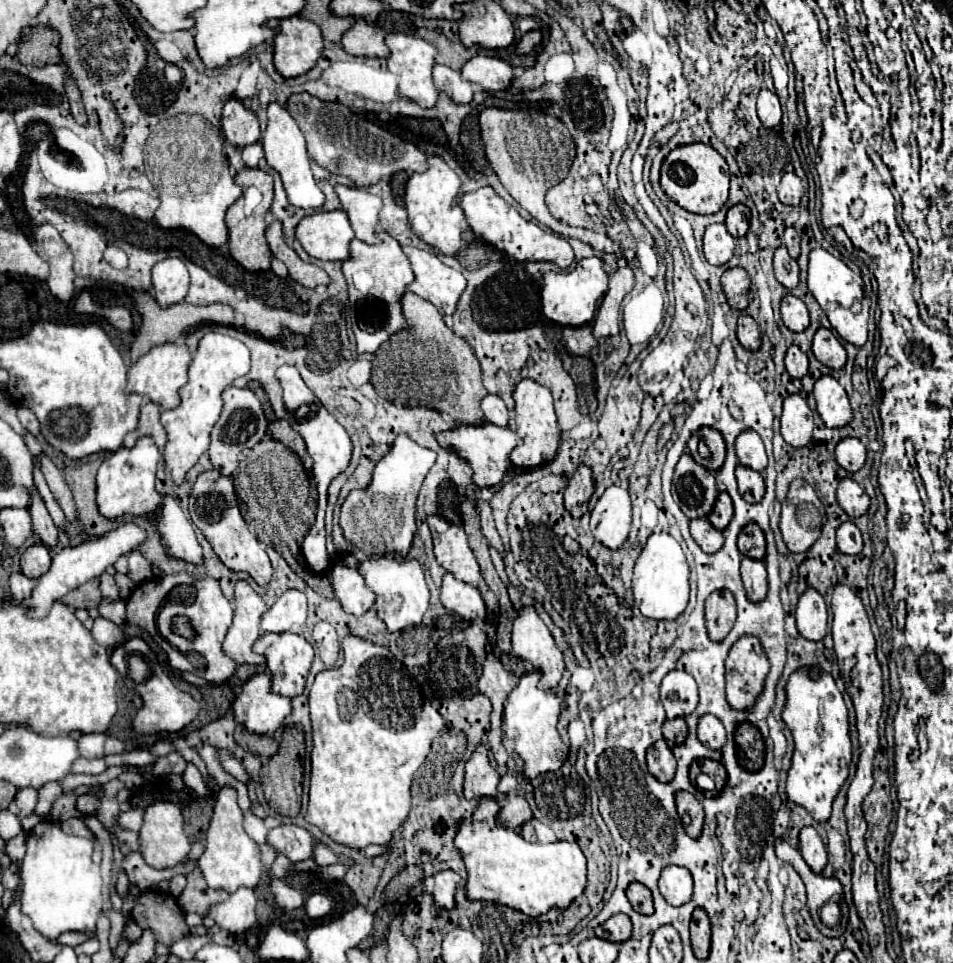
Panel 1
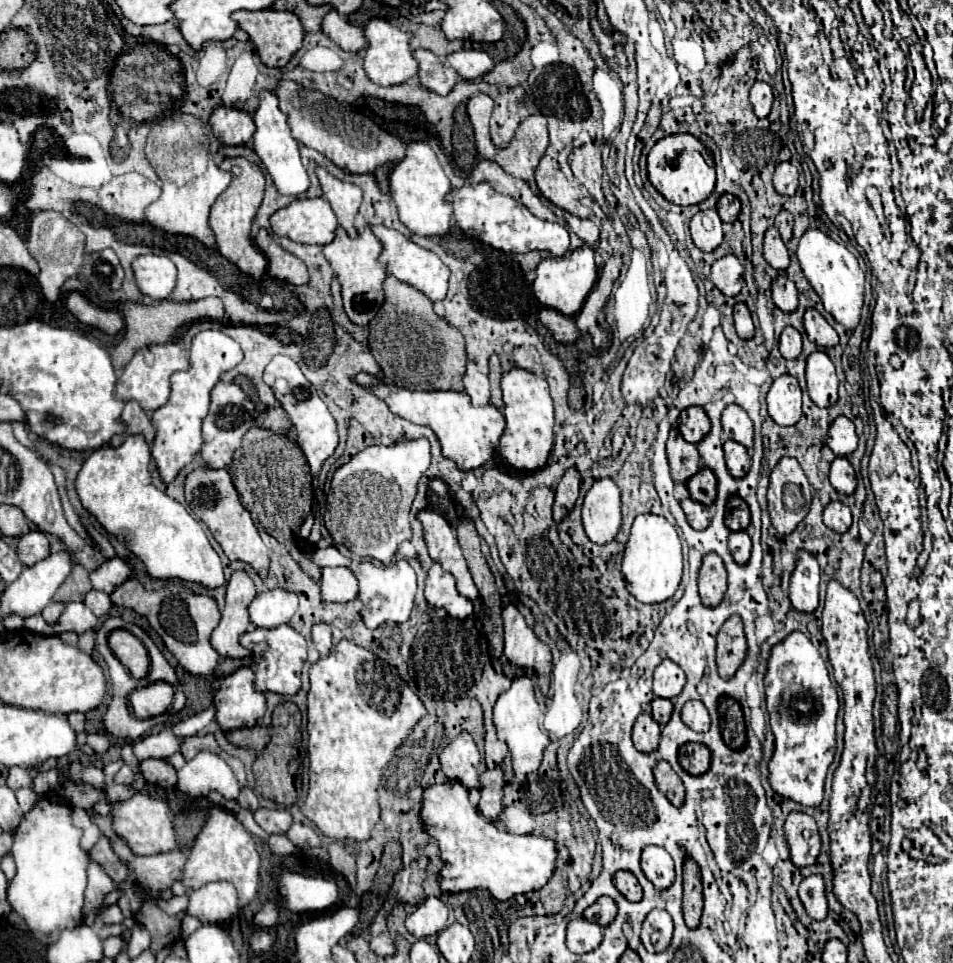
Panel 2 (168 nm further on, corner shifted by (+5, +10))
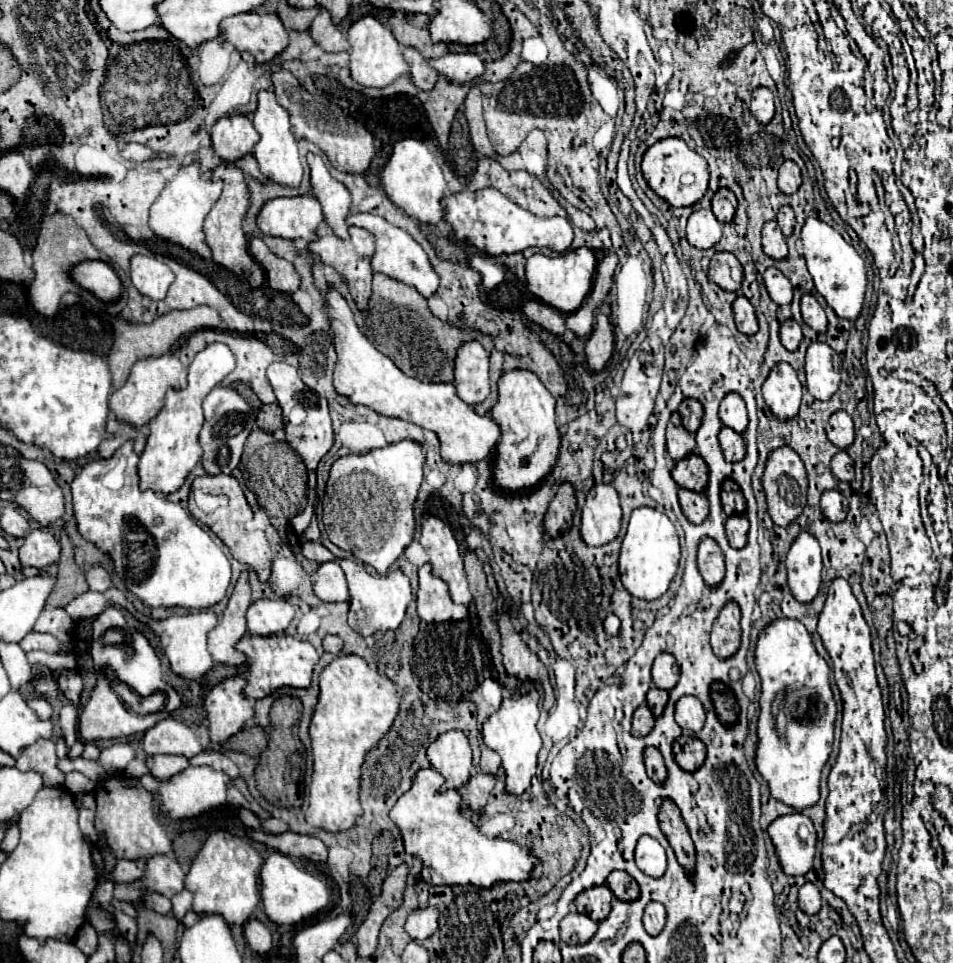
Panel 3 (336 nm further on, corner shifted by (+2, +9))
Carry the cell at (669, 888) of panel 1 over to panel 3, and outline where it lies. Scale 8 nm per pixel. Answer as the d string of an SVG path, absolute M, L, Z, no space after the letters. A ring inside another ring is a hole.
M643 835L637 841L637 849L635 849L635 863L637 867L649 875L659 879L661 875L665 875L665 867L667 867L667 857L665 857L665 849L659 845L657 839Z

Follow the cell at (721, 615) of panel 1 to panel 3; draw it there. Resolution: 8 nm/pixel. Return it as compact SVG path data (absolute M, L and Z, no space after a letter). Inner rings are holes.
M709 537L699 543L697 565L699 565L701 577L705 579L705 585L717 587L717 583L725 579L725 557L721 555L721 549L717 547L717 543Z

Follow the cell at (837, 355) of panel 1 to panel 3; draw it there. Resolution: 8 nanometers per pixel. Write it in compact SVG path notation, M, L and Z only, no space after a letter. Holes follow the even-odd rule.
M803 295L801 299L801 313L803 313L803 321L815 329L817 333L827 333L827 317L823 307L817 303L817 299L813 295Z

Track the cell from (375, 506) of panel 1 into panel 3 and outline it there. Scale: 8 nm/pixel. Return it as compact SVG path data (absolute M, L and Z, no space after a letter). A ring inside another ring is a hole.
M415 441L391 443L383 449L339 457L327 481L327 499L323 501L323 523L329 539L351 551L359 561L387 573L411 543L415 533L413 503L423 481L425 449Z

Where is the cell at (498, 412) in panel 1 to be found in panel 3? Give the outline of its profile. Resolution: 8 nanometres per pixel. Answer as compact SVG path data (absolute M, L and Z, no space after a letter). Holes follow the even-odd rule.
M469 341L457 351L455 387L457 395L469 405L485 401L491 393L489 353L477 341Z

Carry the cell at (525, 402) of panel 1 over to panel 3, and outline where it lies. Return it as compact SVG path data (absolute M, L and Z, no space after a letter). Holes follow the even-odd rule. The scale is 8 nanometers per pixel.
M523 369L503 373L499 379L499 401L489 415L501 427L495 459L495 483L503 491L523 491L539 485L553 469L559 453L559 429L555 423L555 399L541 379Z

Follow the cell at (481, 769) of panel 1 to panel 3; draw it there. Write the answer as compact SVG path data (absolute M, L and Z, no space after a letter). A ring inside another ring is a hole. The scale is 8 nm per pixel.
M447 731L439 735L427 749L431 765L445 777L445 787L461 789L469 783L473 769L473 753L469 739L461 731Z

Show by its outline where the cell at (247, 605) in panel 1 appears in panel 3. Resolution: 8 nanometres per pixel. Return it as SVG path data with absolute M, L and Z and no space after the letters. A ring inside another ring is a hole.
M243 571L233 589L233 595L229 597L229 605L223 611L223 619L207 637L207 645L209 645L209 653L213 655L213 661L235 667L243 665L245 655L237 651L235 645L247 633L245 613L249 605L251 605L251 587L247 579L247 571Z

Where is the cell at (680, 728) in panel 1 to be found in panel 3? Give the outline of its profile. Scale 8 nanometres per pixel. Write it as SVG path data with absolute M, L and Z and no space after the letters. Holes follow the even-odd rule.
M651 689L647 693L647 705L651 709L651 713L655 717L661 717L663 715L663 709L665 709L665 703L669 699L669 693L667 691L661 691L661 689Z

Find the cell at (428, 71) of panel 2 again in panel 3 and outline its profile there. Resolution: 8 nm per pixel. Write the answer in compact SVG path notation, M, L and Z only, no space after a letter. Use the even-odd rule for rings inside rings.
M407 47L403 51L403 55L411 63L411 79L413 79L413 83L423 91L431 91L435 87L437 79L439 79L439 73L429 67L429 61L417 49Z

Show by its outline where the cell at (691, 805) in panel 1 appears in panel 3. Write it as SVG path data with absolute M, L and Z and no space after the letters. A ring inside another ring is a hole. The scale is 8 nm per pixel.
M647 747L645 749L645 767L647 767L647 775L655 781L655 783L665 783L667 779L667 771L665 771L665 763L661 753L655 747Z

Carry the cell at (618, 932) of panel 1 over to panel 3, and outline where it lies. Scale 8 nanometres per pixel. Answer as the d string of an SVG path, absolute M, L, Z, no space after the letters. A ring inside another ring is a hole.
M601 885L601 887L593 887L593 889L583 891L575 899L575 905L577 905L579 913L589 915L593 921L599 923L601 919L609 917L609 911L613 907L613 899L615 899L615 895L611 893L611 889L607 885Z

